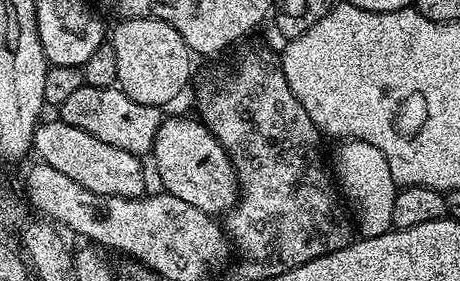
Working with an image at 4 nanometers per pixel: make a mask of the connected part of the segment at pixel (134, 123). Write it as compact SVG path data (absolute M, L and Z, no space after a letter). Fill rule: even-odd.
M84 84L71 98L66 98L66 102L58 106L58 116L70 126L78 126L78 130L94 134L98 142L110 142L110 146L118 146L118 150L126 150L144 158L151 153L154 146L162 112L160 108L134 102L134 98L120 91L119 87L99 88Z

